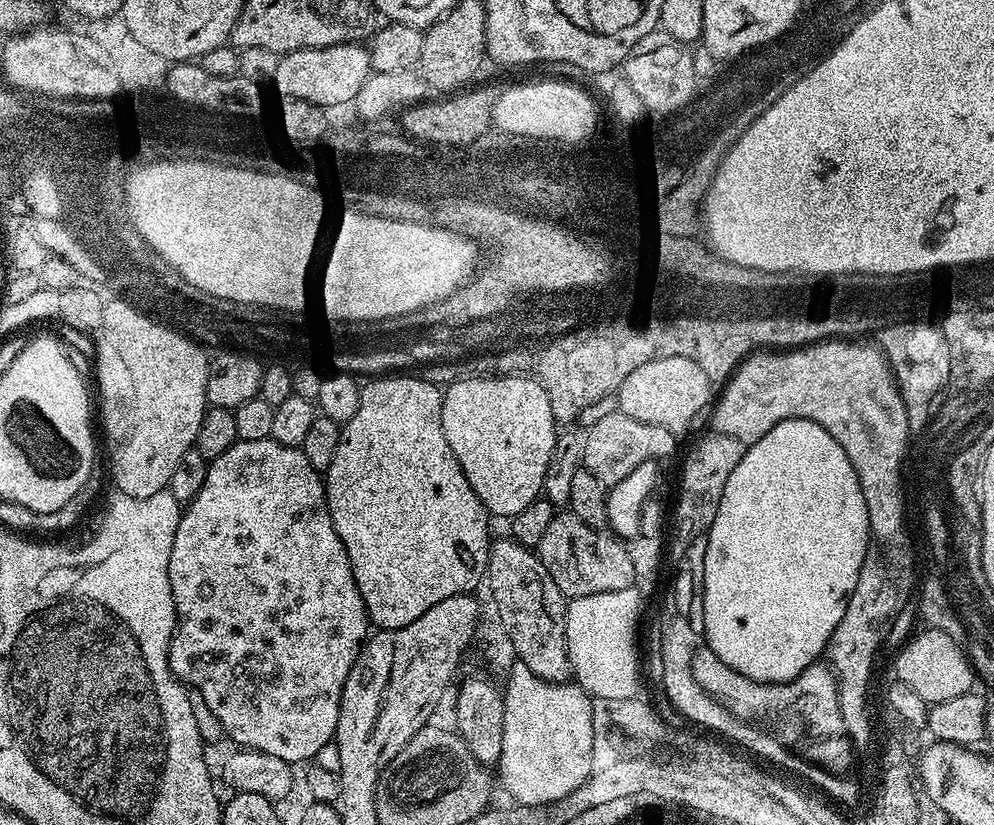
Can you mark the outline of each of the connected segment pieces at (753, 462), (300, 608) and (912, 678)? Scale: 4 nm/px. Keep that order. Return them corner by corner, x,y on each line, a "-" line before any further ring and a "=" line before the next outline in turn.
784,420
778,422
762,438
749,443
744,449
738,466
734,466
734,474
726,481
726,490
722,490
722,498
718,506
718,514
714,514
714,522
707,533
704,596
704,640
711,655
746,678
758,683
788,683
801,676
811,664
817,663
825,655
828,640
834,634
834,626
842,622
842,614
846,614
848,596
858,582
858,574
864,561
869,559
868,511
866,498
862,498
862,486
858,482
858,474
854,466
850,466
850,458
846,458
846,450
838,446
838,442
818,422
810,420
=
271,438
260,441
237,439
230,450
226,450
226,454
211,461
202,482
202,490
198,490
196,497
187,501
186,507
181,511
178,530
174,534
174,546
170,550
168,573
176,607
176,633
168,647
168,665
177,680
193,693
200,692
209,714
236,743
233,745
274,754
274,758
282,758
293,766
299,766
303,760
315,761
318,750
333,743
340,713
340,695
346,686
346,678
370,635
370,621
362,602
362,594
358,594
358,586
354,582
346,546
342,546
342,538
338,538
334,522
330,518
321,473
310,466
310,458
306,458
303,447
291,448
=
937,628
923,631
917,631
897,651
901,652
896,656
895,679
906,682
906,686
910,686
910,690
915,690
930,706
938,702
947,702
950,698
958,698
958,694
973,691
974,667
964,644
950,638
950,634
940,633

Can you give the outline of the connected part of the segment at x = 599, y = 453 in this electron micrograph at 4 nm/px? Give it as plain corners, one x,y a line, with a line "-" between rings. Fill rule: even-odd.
618,410
614,414
605,414
600,421
594,422
594,426
590,426
583,433
582,467
590,474
594,474
594,478
598,478
598,482
602,482
605,486
611,486
621,482
622,478
626,478
642,462
647,460
663,461
663,456
668,456
675,450
676,440
678,440
677,433
666,430
662,426
654,426
650,422
638,422
638,418
630,418
630,414

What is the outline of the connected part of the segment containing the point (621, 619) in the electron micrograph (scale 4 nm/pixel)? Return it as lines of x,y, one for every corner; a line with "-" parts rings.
633,586
567,601
565,634
571,675
585,692
600,692
602,697
628,696
635,687
632,647
638,642
636,627
640,624
640,597
641,590

